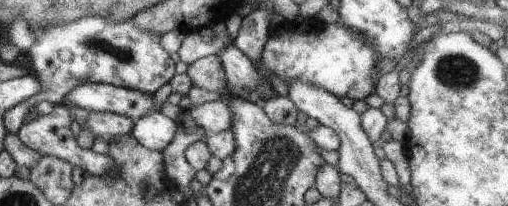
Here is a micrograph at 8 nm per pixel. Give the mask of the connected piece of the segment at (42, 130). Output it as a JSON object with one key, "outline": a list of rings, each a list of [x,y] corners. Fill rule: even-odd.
{"outline":[[[62,103],[54,105],[51,113],[44,116],[38,116],[27,124],[23,124],[16,132],[21,142],[30,149],[37,151],[41,155],[53,155],[61,160],[70,162],[73,166],[83,168],[89,175],[101,176],[104,174],[114,174],[116,165],[109,155],[95,153],[92,149],[86,149],[79,146],[76,135],[71,131],[71,122],[73,122],[73,114],[70,112],[69,106]]]}

